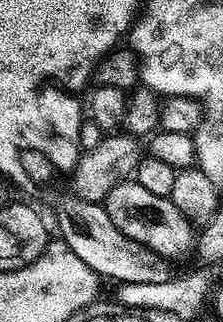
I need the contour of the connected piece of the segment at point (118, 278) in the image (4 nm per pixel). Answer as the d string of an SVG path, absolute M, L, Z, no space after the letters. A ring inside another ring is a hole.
M78 197L70 198L59 199L55 203L55 215L59 218L59 231L63 234L60 235L62 242L67 243L69 249L73 249L73 253L77 253L77 257L81 257L81 261L85 261L85 265L89 265L89 269L93 269L96 275L104 280L115 279L116 284L140 283L141 285L161 285L166 279L172 278L172 264L137 241L125 237L125 233L121 233L121 229L117 229L113 221L109 221L109 213L103 203L90 203Z

